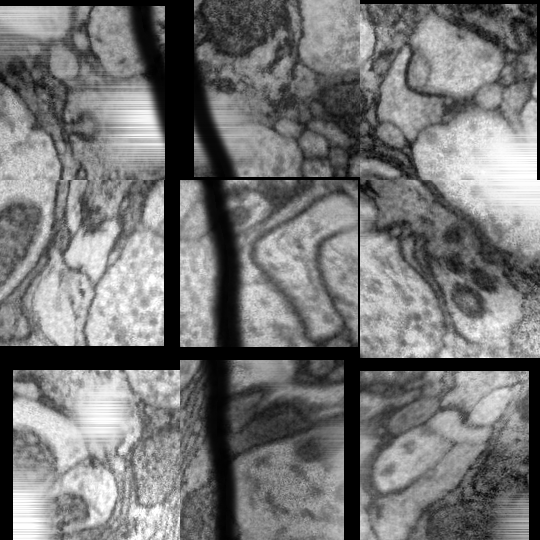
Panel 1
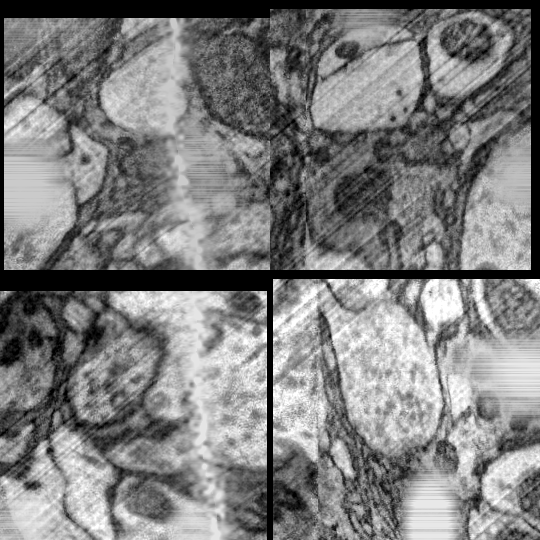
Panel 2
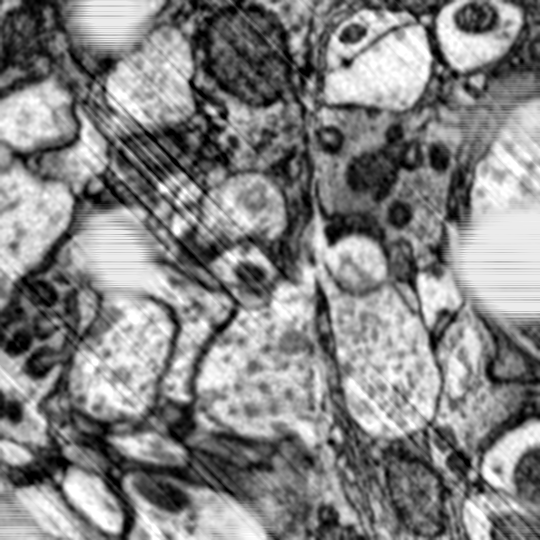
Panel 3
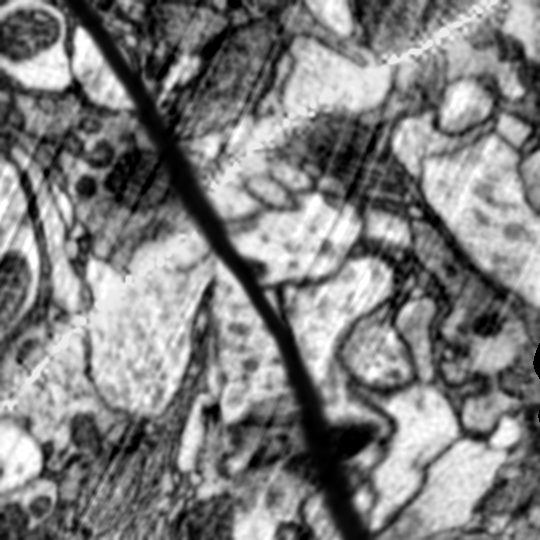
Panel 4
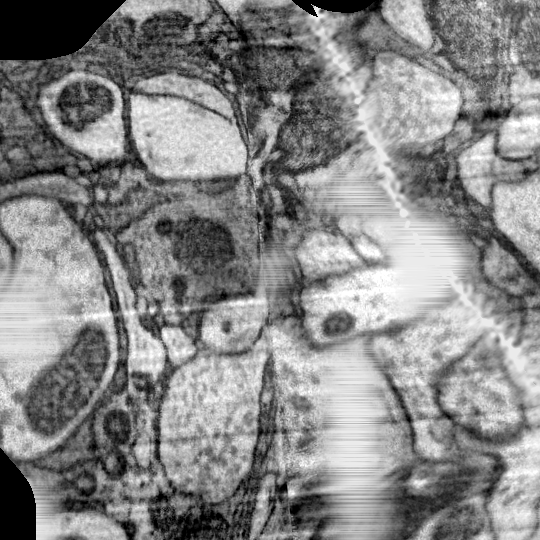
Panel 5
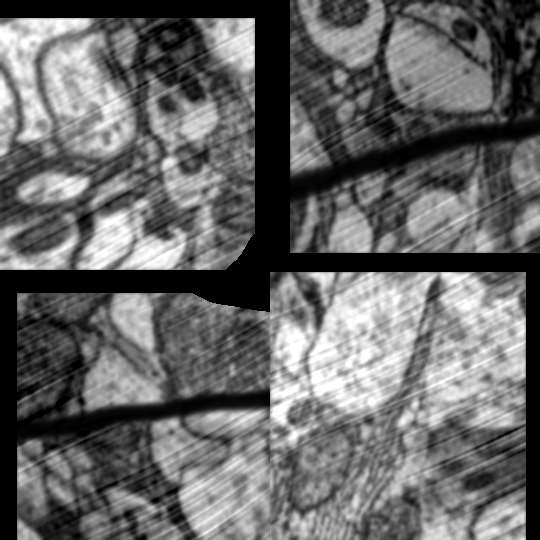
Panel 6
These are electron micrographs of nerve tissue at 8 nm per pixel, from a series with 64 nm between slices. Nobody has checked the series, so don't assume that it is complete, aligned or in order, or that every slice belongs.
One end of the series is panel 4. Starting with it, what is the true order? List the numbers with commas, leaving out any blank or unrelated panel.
4, 5, 2, 6, 3, 1

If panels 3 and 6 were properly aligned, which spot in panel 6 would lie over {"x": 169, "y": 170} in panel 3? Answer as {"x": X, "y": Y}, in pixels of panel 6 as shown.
{"x": 83, "y": 445}

